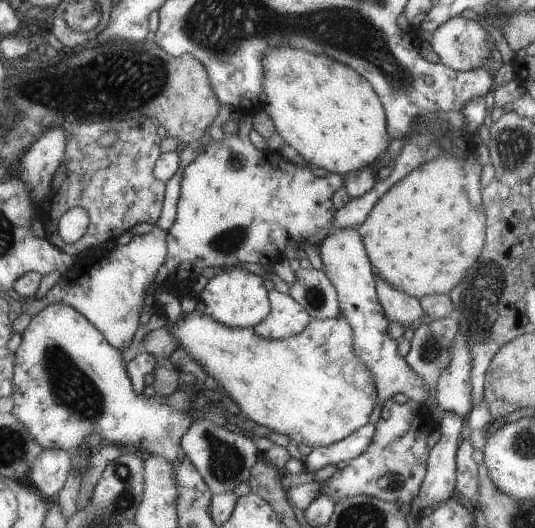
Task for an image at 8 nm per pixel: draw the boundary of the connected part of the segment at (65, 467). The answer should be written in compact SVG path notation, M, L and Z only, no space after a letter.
M44 449L34 461L27 481L32 483L49 500L55 500L72 469L69 451Z

